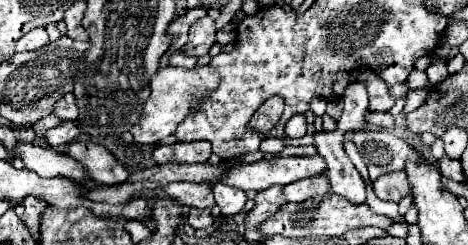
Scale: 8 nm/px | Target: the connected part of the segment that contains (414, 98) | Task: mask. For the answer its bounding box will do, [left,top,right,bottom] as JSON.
[404,90,428,114]

